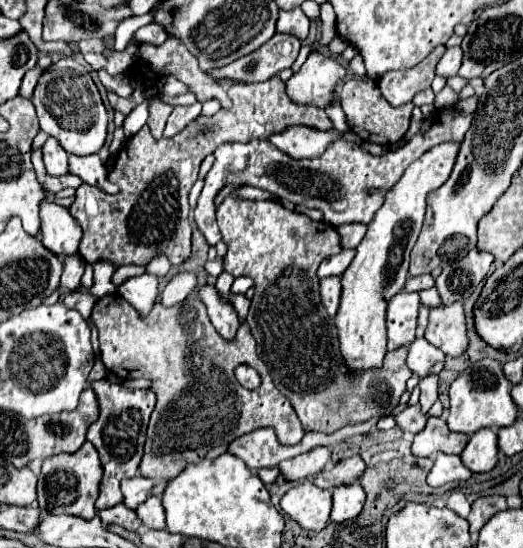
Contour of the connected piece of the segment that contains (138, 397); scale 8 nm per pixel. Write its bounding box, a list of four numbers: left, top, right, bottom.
[88,379,156,509]

